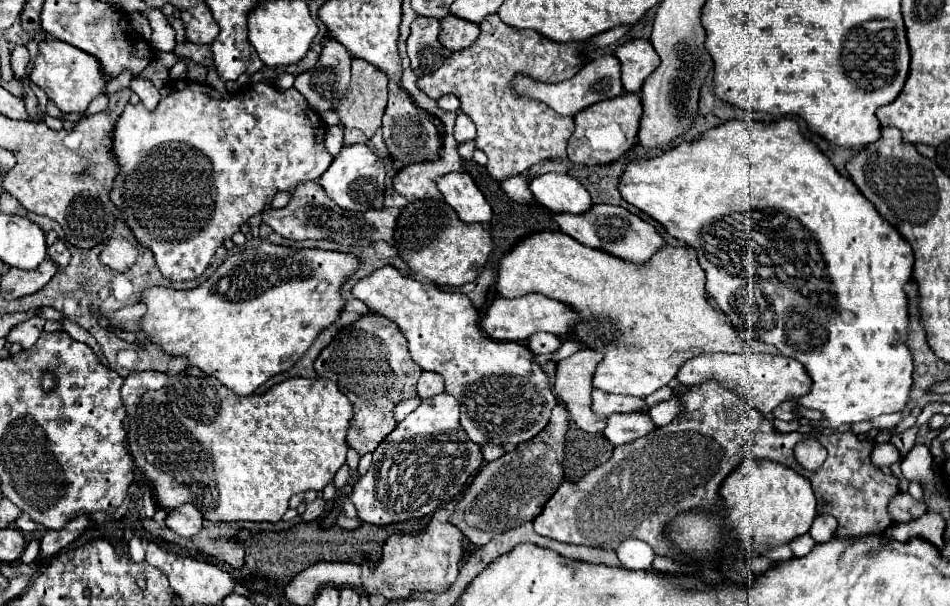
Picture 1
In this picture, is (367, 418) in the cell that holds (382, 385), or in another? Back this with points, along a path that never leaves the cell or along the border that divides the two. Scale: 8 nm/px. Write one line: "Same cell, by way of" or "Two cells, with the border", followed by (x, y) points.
Same cell, by way of (377, 400), (379, 409)

